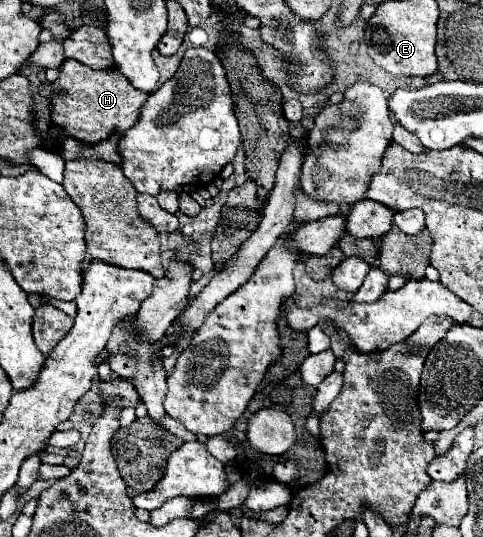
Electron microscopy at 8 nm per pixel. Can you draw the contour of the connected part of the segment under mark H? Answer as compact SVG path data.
M65 60L59 68L59 78L49 86L53 90L51 122L57 122L67 136L85 144L99 144L111 138L117 130L125 134L139 122L141 106L149 96L143 90L135 90L115 66L107 70L93 70L77 60Z

